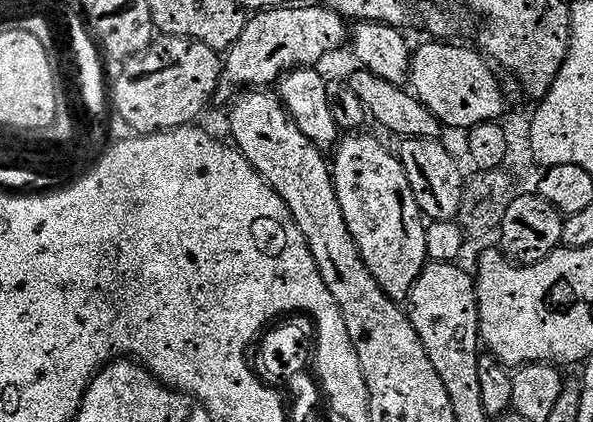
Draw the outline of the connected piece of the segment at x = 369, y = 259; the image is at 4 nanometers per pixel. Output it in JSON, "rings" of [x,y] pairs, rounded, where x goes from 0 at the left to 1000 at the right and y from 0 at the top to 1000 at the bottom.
{"rings":[[[589,315],[570,336],[558,367],[558,403],[565,457],[572,467],[572,495],[578,495],[578,514],[585,524],[585,543],[632,666],[646,685],[646,694],[664,713],[688,711],[690,690],[710,652],[710,640],[723,614],[720,528],[713,517],[707,486],[693,457],[693,438],[686,429],[686,410],[680,400],[675,374],[663,367],[636,329],[616,315]]]}

